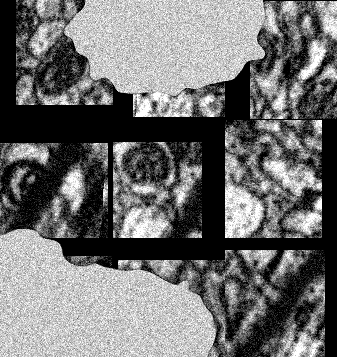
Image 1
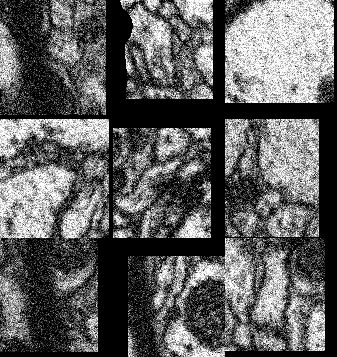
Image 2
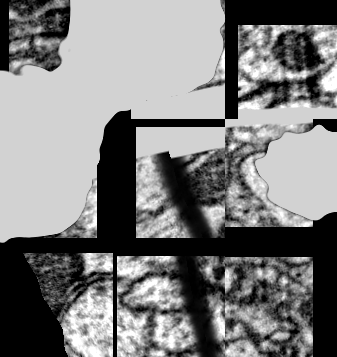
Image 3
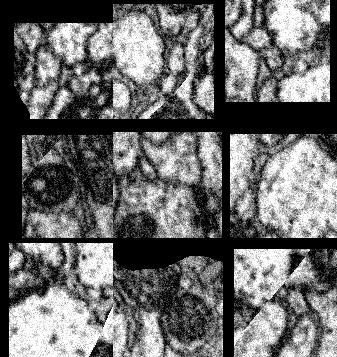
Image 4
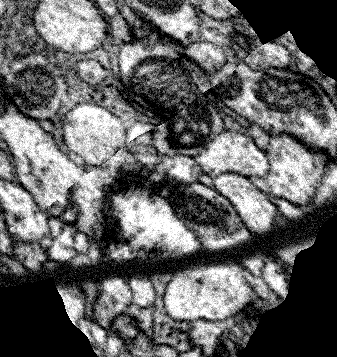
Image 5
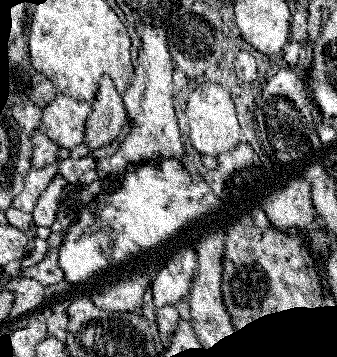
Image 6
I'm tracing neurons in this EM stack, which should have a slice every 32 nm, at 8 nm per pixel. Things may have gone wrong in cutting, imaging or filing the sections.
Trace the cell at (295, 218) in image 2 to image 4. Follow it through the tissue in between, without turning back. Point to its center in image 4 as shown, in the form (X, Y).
(67, 39)

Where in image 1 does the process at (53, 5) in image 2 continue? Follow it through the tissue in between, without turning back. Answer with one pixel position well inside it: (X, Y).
(49, 5)

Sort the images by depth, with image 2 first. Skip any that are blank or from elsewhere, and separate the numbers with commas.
2, 4, 6, 5, 3, 1

